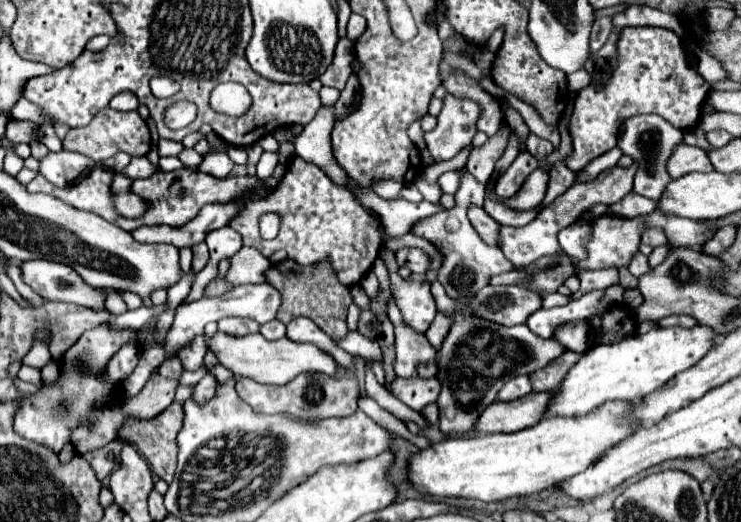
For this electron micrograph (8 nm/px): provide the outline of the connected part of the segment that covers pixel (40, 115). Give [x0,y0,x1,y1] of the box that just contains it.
[12,97,50,125]

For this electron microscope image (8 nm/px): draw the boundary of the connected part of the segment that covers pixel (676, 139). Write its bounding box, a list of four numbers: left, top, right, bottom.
[620,115,684,199]

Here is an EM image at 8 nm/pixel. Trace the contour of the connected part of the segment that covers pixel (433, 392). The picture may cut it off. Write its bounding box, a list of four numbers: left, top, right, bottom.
[392,377,440,411]

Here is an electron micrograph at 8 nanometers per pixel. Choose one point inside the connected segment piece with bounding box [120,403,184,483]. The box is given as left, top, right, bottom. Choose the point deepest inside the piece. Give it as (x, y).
(156, 438)

